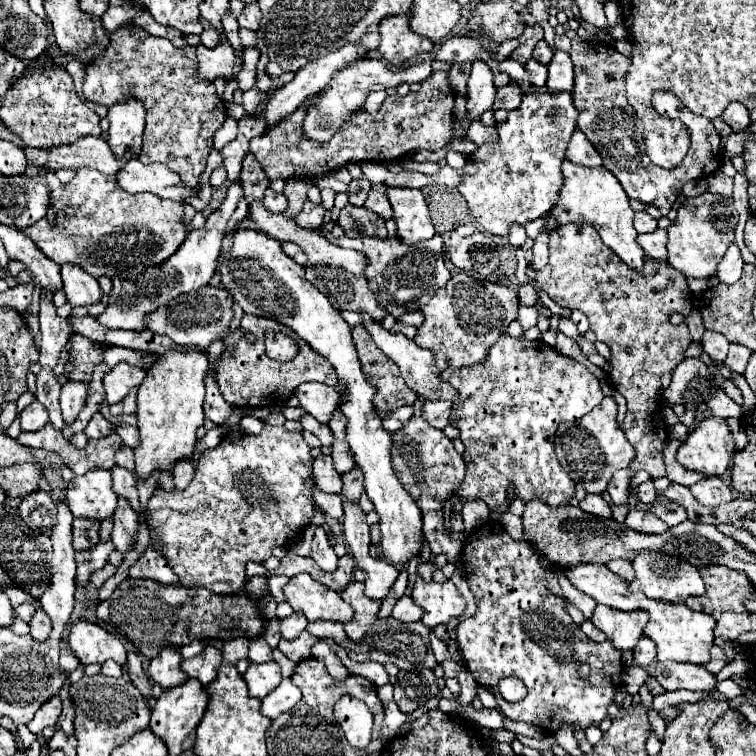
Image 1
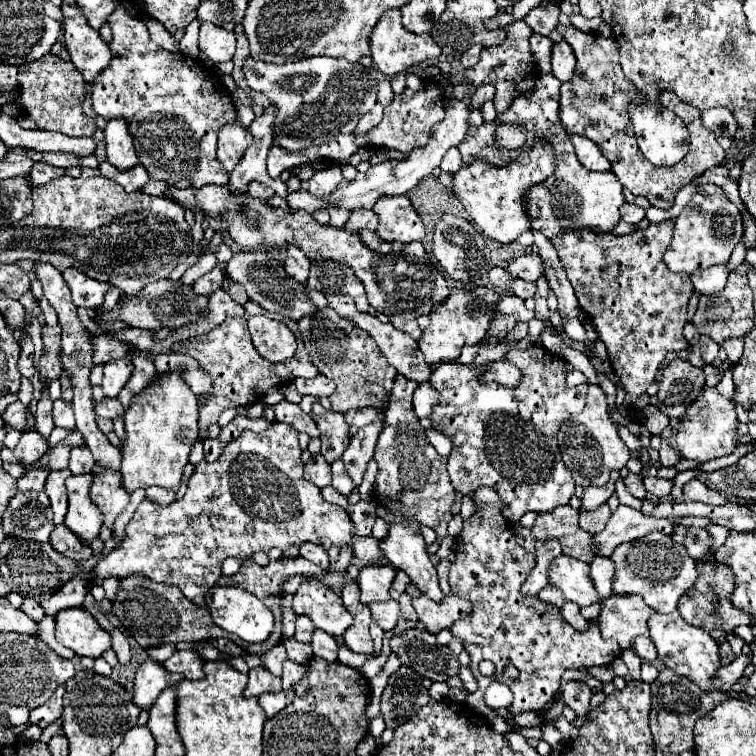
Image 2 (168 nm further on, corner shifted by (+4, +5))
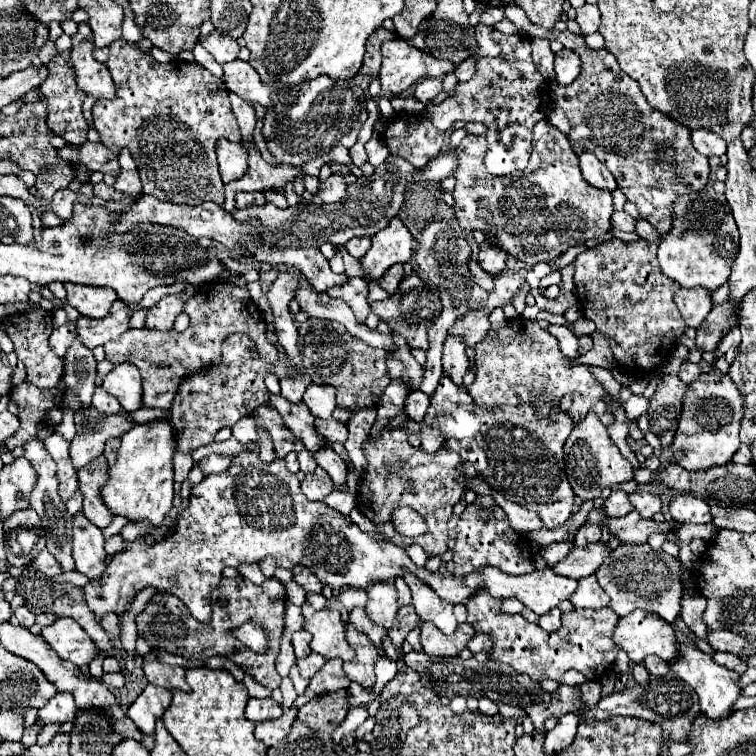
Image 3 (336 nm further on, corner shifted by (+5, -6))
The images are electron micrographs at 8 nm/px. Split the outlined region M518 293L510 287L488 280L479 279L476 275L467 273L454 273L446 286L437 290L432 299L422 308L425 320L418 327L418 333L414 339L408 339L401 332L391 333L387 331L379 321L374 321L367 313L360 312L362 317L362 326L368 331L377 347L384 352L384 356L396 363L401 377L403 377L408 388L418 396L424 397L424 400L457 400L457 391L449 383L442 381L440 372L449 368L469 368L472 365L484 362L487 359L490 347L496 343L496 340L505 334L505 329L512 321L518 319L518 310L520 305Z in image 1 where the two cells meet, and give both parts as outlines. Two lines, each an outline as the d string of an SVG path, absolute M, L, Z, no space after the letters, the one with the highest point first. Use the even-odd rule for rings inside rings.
M463 272L454 273L448 284L437 290L429 303L422 308L421 312L424 314L425 320L418 327L418 333L413 341L420 348L433 354L436 367L440 372L449 368L469 368L487 359L490 347L505 334L505 329L509 324L518 319L518 305L520 304L518 293L510 287L479 279L476 275Z
M367 313L360 314L362 317L362 326L368 331L377 347L384 352L384 356L396 363L401 377L403 377L408 388L418 396L424 397L424 400L450 400L455 402L457 400L457 391L452 388L449 383L442 381L440 371L436 367L435 359L430 351L420 348L412 339L408 339L401 332L391 333L387 331L379 321L374 321Z

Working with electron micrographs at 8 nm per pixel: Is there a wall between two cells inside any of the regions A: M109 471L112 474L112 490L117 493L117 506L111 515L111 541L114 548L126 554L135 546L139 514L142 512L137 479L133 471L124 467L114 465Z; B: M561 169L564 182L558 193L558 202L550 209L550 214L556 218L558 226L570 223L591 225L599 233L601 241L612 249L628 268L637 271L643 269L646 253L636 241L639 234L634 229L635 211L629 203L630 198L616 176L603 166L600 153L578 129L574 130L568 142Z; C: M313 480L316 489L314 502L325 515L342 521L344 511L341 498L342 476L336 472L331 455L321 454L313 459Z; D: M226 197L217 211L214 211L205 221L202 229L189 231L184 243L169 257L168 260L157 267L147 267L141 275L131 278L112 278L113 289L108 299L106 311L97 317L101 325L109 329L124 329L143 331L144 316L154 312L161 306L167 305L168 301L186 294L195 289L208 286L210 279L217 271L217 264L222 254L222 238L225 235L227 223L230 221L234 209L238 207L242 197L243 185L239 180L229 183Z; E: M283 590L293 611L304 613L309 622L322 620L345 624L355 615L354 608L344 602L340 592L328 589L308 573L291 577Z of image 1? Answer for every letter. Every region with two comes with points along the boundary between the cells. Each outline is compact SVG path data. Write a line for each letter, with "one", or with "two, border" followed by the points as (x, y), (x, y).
A: two, border (117, 496), (122, 496), (139, 513)
B: two, border (565, 158), (576, 164), (588, 167), (602, 166)
C: two, border (316, 488), (328, 493), (340, 494)
D: one
E: one

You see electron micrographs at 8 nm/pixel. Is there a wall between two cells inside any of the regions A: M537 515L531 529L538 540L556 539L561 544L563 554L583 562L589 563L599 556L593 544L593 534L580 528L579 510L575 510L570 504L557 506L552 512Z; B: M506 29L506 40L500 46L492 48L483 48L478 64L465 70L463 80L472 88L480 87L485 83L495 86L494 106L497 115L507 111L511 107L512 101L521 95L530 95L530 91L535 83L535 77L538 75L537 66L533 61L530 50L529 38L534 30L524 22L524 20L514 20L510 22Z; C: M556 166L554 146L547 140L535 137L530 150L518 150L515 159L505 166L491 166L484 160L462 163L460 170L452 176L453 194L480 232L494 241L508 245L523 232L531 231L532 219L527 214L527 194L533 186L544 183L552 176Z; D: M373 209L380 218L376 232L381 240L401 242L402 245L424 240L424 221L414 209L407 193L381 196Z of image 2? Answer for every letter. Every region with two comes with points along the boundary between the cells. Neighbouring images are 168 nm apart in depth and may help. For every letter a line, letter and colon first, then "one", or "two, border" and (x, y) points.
A: one
B: one
C: one
D: one

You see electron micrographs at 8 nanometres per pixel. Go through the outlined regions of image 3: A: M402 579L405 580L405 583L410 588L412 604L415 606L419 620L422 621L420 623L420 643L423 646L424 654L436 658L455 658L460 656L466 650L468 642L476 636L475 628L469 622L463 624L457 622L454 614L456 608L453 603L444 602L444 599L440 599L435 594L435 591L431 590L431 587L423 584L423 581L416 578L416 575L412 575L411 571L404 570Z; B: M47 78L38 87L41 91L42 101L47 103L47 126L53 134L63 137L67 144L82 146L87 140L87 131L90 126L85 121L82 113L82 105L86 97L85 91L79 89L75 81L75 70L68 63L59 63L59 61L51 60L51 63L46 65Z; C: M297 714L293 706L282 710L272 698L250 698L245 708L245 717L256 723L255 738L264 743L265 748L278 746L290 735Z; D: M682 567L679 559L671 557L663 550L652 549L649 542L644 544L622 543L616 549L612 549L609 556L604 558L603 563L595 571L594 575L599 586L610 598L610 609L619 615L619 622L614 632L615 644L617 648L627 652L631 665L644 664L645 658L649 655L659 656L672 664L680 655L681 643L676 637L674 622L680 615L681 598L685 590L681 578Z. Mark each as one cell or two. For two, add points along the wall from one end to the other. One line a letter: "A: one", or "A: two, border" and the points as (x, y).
A: two, border (422, 622), (430, 622), (444, 634), (453, 634), (460, 624)
B: one
C: two, border (284, 710), (272, 721), (259, 721), (256, 723)
D: two, border (619, 618), (635, 608), (642, 608), (654, 612), (660, 618), (673, 624)

